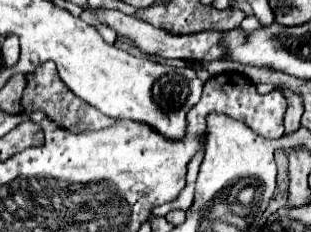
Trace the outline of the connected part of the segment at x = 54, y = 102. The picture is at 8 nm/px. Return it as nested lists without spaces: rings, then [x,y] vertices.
[[[47,61],[43,63],[35,73],[27,75],[27,87],[21,99],[21,113],[33,113],[33,111],[43,111],[51,121],[55,121],[59,127],[69,129],[71,133],[85,133],[85,131],[99,131],[105,127],[111,127],[115,119],[99,113],[95,107],[79,99],[75,93],[67,89],[67,85],[59,79],[55,63]]]

